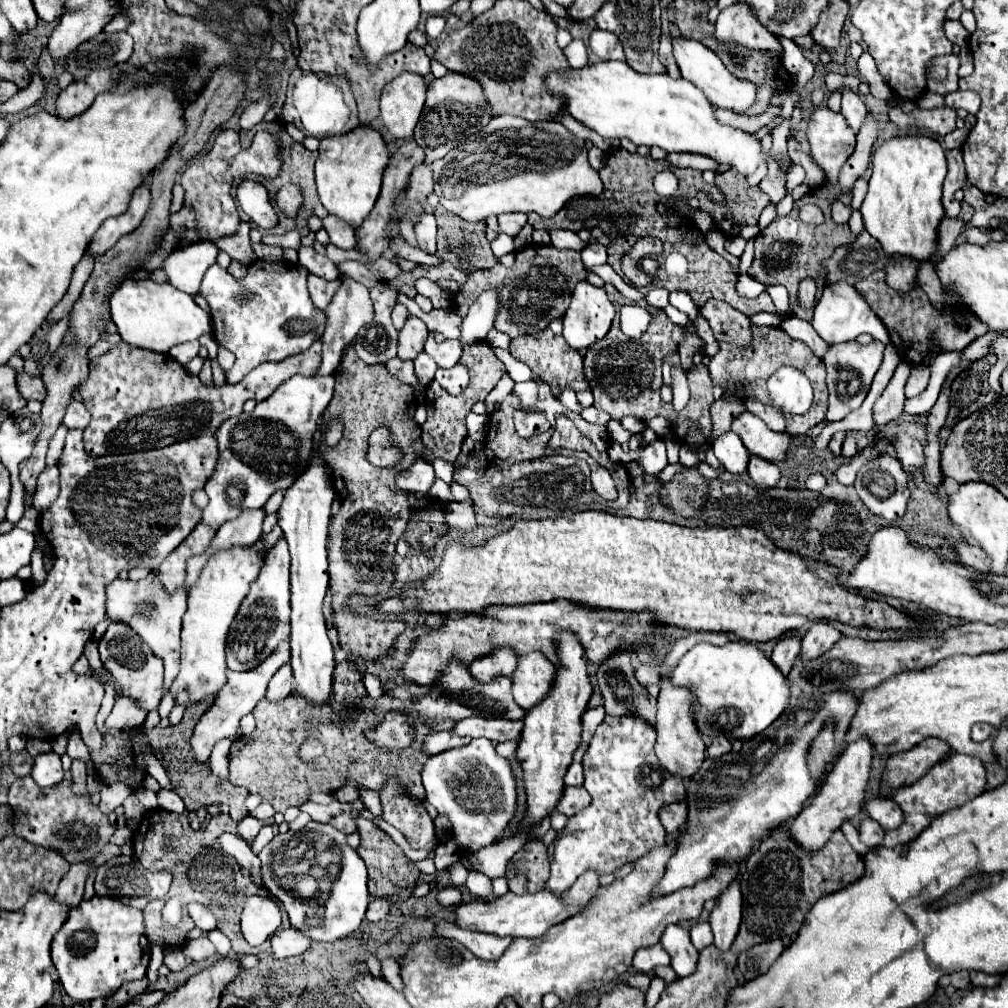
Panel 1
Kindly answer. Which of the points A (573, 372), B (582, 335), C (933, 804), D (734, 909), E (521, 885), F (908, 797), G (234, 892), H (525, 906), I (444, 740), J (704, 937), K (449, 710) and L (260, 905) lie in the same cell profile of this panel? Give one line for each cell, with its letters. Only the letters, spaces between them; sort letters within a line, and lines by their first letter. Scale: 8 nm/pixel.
A
B
C F
D
E
G
H
I
J
K
L

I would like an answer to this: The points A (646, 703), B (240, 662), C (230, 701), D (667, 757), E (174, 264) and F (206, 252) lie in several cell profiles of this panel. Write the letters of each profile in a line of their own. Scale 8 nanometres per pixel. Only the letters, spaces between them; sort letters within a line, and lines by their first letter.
A
B
C
D
E F

